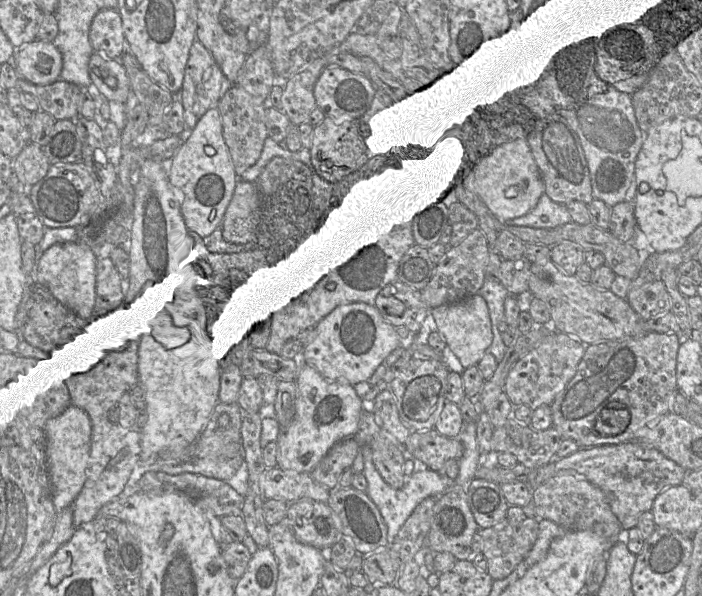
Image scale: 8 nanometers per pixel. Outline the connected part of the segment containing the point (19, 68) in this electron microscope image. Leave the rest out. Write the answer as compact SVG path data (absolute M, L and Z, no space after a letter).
M36 39L15 48L12 63L20 77L33 84L49 85L61 79L63 56L53 42Z

